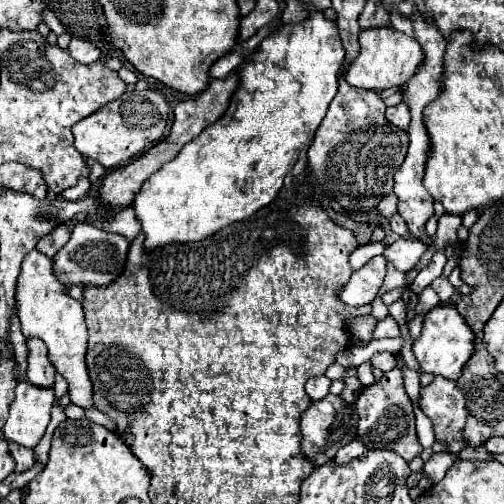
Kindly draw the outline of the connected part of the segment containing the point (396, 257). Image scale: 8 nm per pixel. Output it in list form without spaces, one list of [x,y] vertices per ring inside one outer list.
[[[399,238],[397,242],[389,244],[385,248],[385,258],[387,262],[391,262],[399,272],[409,272],[421,258],[421,254],[427,250],[425,244],[421,244],[419,240],[407,240],[407,238]]]

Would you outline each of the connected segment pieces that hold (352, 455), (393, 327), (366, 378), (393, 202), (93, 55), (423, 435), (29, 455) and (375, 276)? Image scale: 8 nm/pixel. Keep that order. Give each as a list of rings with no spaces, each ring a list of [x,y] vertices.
[[[351,440],[349,444],[345,444],[337,454],[335,454],[335,458],[333,458],[333,462],[337,464],[337,466],[343,466],[343,464],[349,464],[351,460],[355,460],[357,456],[361,456],[363,452],[365,452],[367,448],[365,448],[365,444],[361,444],[361,440]]]
[[[391,316],[377,322],[375,332],[373,332],[373,340],[377,340],[377,338],[397,338],[397,336],[399,336],[399,326]]]
[[[367,362],[367,364],[361,364],[359,368],[357,368],[357,376],[359,376],[359,380],[361,380],[361,384],[367,388],[367,386],[371,386],[373,382],[375,382],[375,378],[373,378],[373,372],[371,372],[371,362]]]
[[[391,192],[391,194],[387,194],[381,202],[379,202],[379,216],[381,218],[391,218],[395,212],[397,212],[397,196]]]
[[[71,38],[67,50],[81,64],[93,64],[101,56],[101,50],[83,38]]]
[[[413,400],[413,412],[415,412],[415,424],[417,424],[417,436],[423,448],[431,448],[435,442],[435,434],[433,434],[433,424],[431,420],[423,414],[423,410],[419,408],[419,404]]]
[[[9,444],[9,450],[15,458],[15,472],[25,472],[29,470],[33,464],[35,464],[35,458],[33,458],[33,450],[29,448],[21,448],[19,444]]]
[[[375,256],[371,258],[363,268],[355,270],[349,278],[349,282],[341,288],[339,298],[347,306],[365,306],[371,304],[377,296],[379,286],[383,284],[383,278],[387,274],[385,268],[385,258]]]

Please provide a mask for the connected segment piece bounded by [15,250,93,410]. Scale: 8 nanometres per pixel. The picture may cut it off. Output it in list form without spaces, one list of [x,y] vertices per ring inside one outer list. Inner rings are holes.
[[[33,250],[25,256],[21,266],[21,276],[17,284],[17,316],[21,320],[21,332],[27,340],[39,338],[47,346],[49,362],[69,384],[71,404],[83,410],[93,408],[93,386],[85,366],[87,350],[87,326],[81,312],[81,304],[65,294],[65,286],[53,276],[53,260]]]

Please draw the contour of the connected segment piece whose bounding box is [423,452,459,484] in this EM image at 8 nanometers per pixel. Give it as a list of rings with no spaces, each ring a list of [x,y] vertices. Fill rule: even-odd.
[[[450,452],[434,453],[433,456],[429,458],[429,462],[425,462],[423,472],[429,476],[431,484],[435,484],[435,482],[439,482],[444,478],[451,464],[458,459],[458,454]]]

